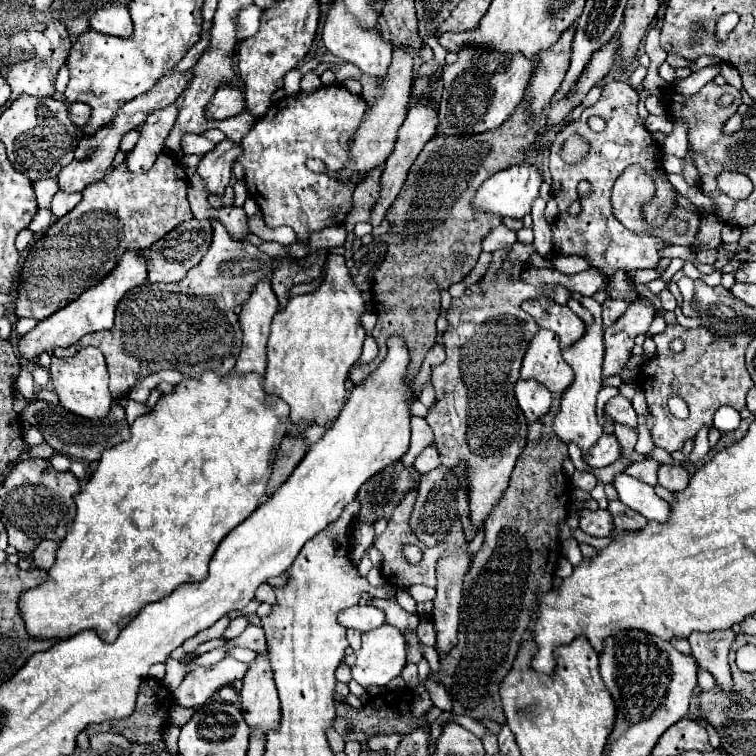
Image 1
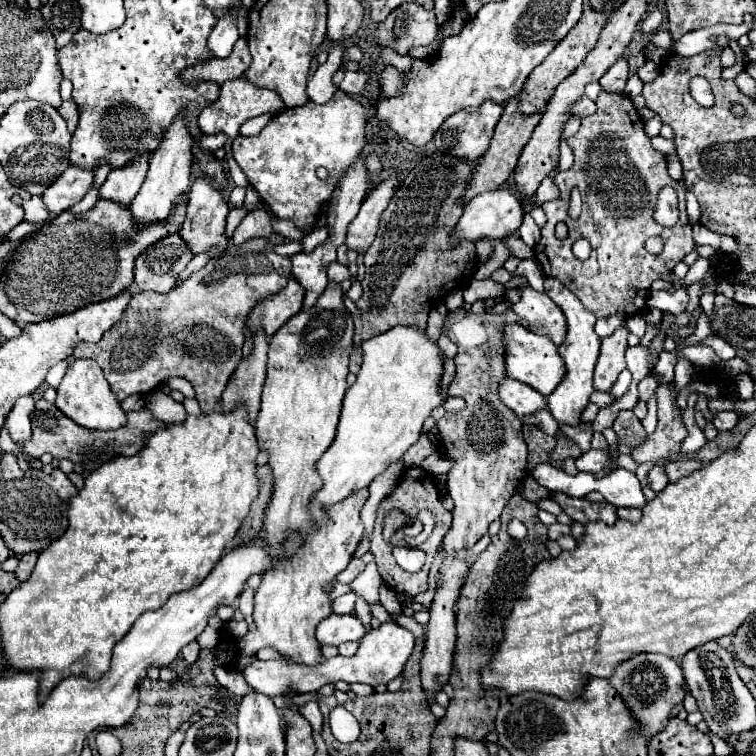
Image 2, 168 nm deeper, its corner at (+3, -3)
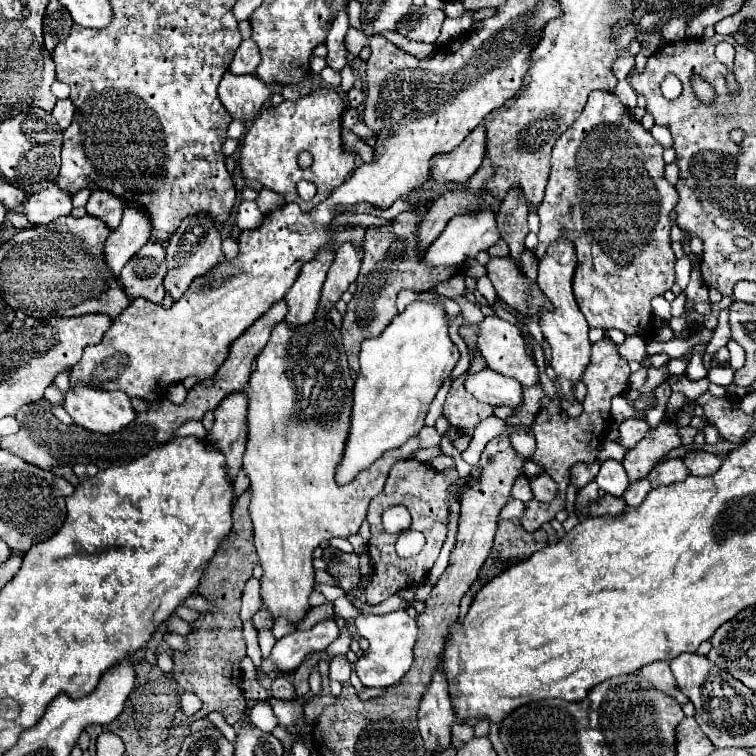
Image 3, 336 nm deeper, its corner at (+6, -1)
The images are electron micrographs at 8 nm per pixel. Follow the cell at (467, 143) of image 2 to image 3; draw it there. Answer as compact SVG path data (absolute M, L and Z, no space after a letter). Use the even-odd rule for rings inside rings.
M480 125L452 153L436 155L432 161L432 181L466 185L468 179L482 165L484 141L486 141L486 131Z

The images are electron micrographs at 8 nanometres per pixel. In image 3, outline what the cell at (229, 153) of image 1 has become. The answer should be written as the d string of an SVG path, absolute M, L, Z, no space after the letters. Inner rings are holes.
M192 215L192 217L184 219L180 229L168 241L166 259L168 259L168 271L164 275L164 289L166 289L166 293L170 293L172 301L178 301L196 277L208 275L208 271L212 271L212 267L220 265L222 239L220 239L218 229L204 215Z

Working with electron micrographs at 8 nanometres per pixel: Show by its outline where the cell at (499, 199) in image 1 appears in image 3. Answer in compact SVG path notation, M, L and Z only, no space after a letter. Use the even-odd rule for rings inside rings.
M478 211L476 215L456 215L452 223L442 231L442 235L428 247L424 253L424 261L430 263L430 267L458 267L468 259L474 259L480 251L488 251L496 241L500 239L498 227L496 227L496 213L492 211Z

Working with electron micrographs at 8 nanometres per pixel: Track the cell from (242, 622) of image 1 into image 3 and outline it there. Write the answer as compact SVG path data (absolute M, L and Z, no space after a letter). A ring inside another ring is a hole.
M172 615L166 621L166 629L172 629L172 633L178 633L178 635L188 635L190 633L190 623L182 621L178 615Z

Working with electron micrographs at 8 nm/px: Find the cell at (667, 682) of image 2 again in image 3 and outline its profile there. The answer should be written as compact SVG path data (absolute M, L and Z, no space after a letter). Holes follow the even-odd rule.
M666 661L650 663L650 665L642 667L638 673L640 673L644 679L648 679L656 689L672 695L672 697L678 699L680 703L688 703L688 701L690 701L682 691L676 689L676 679L674 679L674 675L672 675L672 671L670 671L670 665L668 665Z

